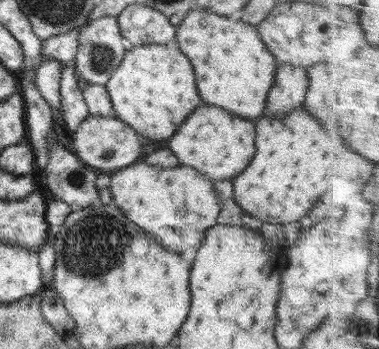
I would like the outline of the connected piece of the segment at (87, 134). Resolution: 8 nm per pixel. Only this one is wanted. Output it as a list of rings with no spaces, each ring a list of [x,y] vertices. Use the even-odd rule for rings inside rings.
[[[89,114],[73,132],[72,146],[76,151],[76,157],[86,166],[97,169],[98,172],[115,172],[117,169],[136,163],[142,156],[139,134],[115,116]]]

